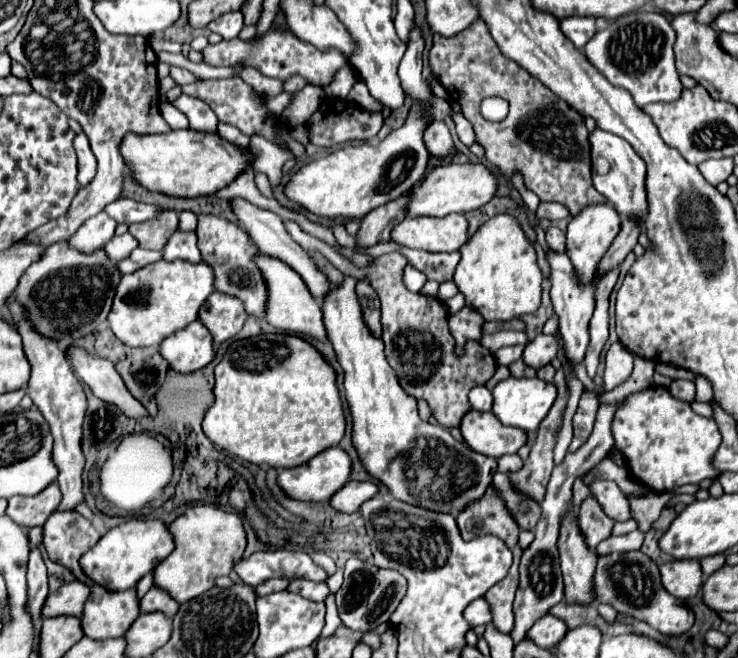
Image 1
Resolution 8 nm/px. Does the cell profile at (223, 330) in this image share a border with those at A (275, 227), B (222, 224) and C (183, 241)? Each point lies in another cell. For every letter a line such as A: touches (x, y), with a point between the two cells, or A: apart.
A: apart
B: touches (234, 298)
C: apart

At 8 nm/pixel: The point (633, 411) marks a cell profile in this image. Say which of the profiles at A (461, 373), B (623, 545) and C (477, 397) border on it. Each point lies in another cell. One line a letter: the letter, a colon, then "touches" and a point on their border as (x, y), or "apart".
A: apart
B: apart
C: apart

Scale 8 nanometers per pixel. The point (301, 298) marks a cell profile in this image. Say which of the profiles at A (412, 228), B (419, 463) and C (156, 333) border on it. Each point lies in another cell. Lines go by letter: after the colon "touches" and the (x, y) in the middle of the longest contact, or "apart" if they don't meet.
A: apart
B: touches (323, 322)
C: apart

